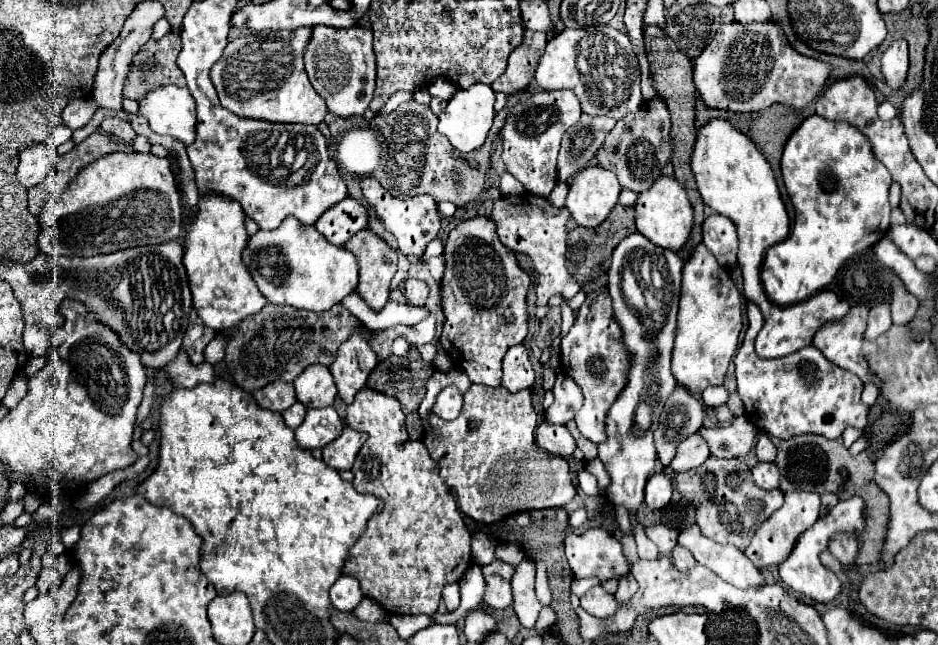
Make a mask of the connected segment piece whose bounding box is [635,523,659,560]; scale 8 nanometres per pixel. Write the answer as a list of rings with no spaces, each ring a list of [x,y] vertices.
[[[638,523],[635,527],[635,541],[637,545],[638,556],[642,559],[652,560],[658,558],[659,551],[649,538],[647,538],[643,525]]]

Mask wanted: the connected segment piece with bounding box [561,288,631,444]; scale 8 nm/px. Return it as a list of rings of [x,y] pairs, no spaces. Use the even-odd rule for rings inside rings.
[[[599,288],[587,294],[585,302],[577,310],[575,326],[571,328],[571,332],[565,336],[561,344],[561,364],[565,368],[565,374],[579,384],[585,396],[581,410],[575,414],[577,428],[585,438],[589,438],[595,444],[607,440],[605,418],[611,404],[623,392],[627,384],[627,370],[631,368],[631,360],[623,344],[623,332],[615,320],[611,302],[613,300],[607,288]]]

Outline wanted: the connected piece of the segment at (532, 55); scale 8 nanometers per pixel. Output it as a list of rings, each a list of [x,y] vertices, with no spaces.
[[[525,30],[523,44],[519,48],[515,48],[515,52],[511,52],[507,70],[503,72],[503,76],[499,80],[495,80],[491,84],[493,90],[503,92],[507,96],[511,96],[519,90],[525,90],[529,86],[529,82],[533,80],[533,76],[535,76],[537,62],[543,56],[545,40],[547,40],[545,32]]]

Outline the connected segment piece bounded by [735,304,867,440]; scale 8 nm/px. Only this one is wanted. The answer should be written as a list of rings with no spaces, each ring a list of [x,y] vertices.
[[[755,304],[747,306],[747,320],[749,328],[735,356],[735,374],[739,386],[737,392],[745,404],[745,412],[759,430],[783,440],[803,432],[817,432],[827,438],[839,438],[849,426],[867,426],[867,406],[861,402],[863,382],[859,376],[827,360],[815,346],[807,346],[801,352],[783,358],[759,358],[755,354],[753,340],[761,330],[763,316]]]

